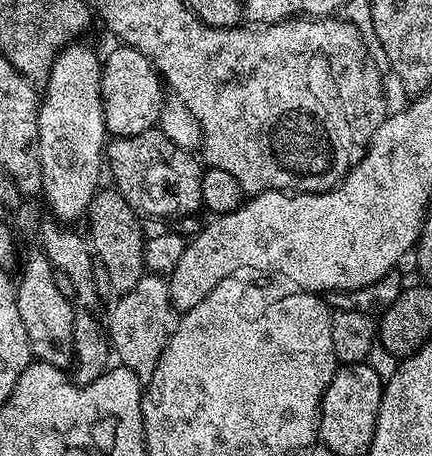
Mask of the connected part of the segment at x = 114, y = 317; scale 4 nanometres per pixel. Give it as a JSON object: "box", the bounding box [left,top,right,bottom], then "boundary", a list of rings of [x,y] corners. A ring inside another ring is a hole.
{"box":[109,273,180,384],"boundary":[[[147,273],[132,292],[117,301],[110,310],[109,344],[116,356],[118,353],[117,361],[145,384],[152,380],[152,372],[156,372],[156,364],[180,321],[179,311],[170,299],[170,283],[165,277]]]}

